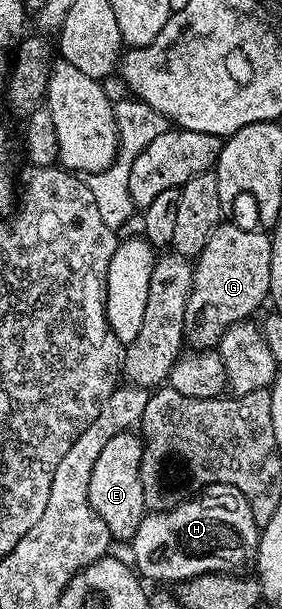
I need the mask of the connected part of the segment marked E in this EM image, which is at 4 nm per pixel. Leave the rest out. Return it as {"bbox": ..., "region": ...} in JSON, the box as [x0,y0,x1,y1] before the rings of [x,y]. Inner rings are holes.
{"bbox":[89,430,147,541],"region":[[[128,430],[109,438],[109,443],[101,449],[101,455],[93,464],[93,474],[89,474],[89,502],[105,526],[109,526],[112,541],[131,541],[147,512],[139,481],[142,457],[142,439],[134,431]]]}

